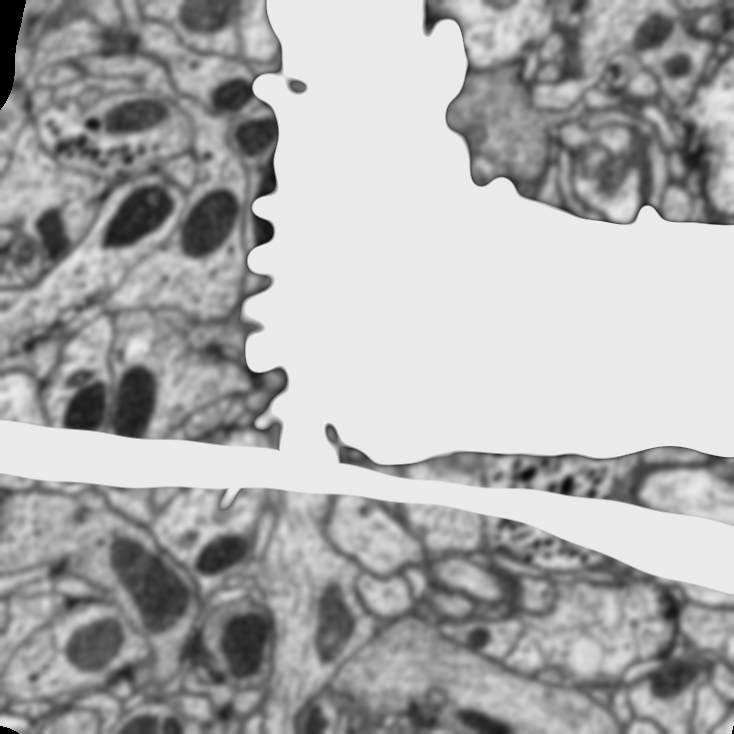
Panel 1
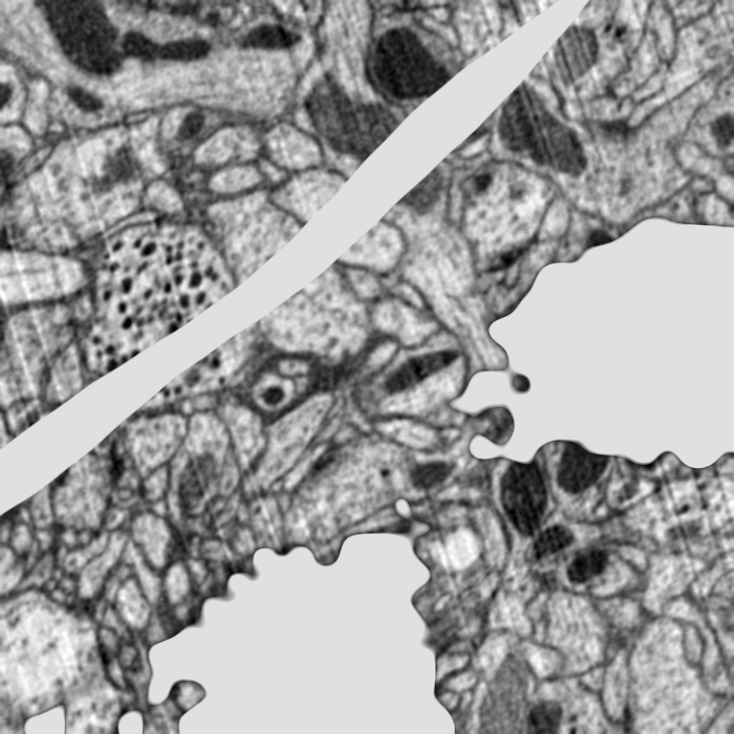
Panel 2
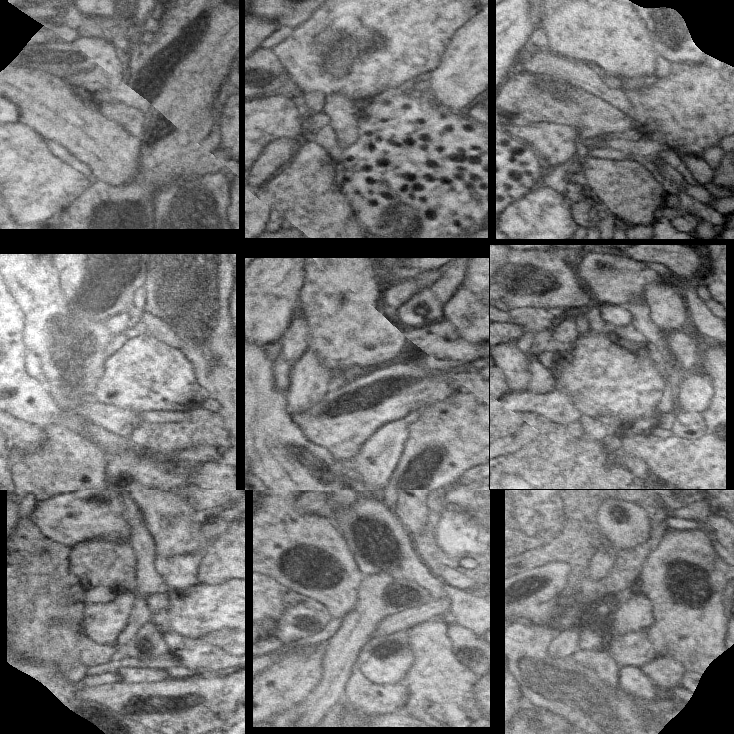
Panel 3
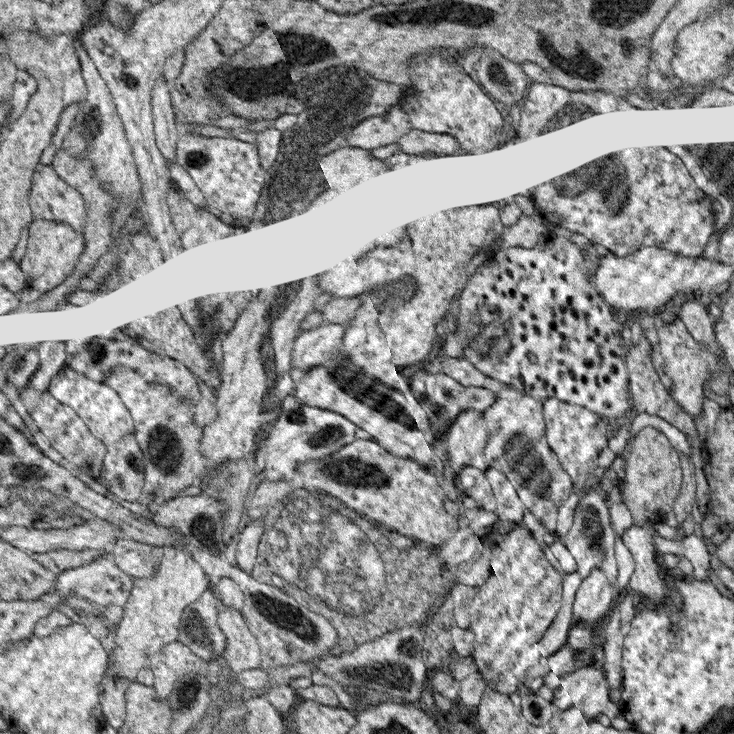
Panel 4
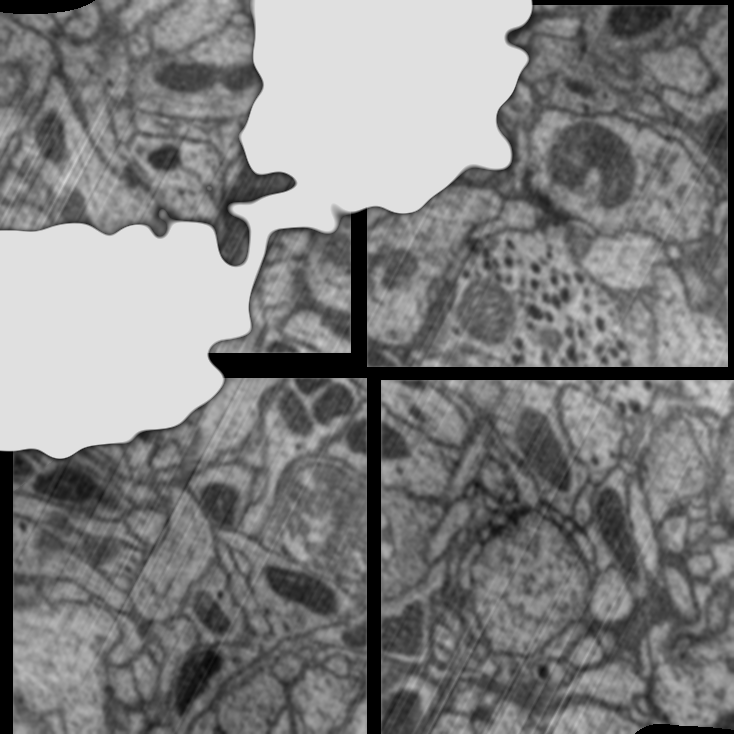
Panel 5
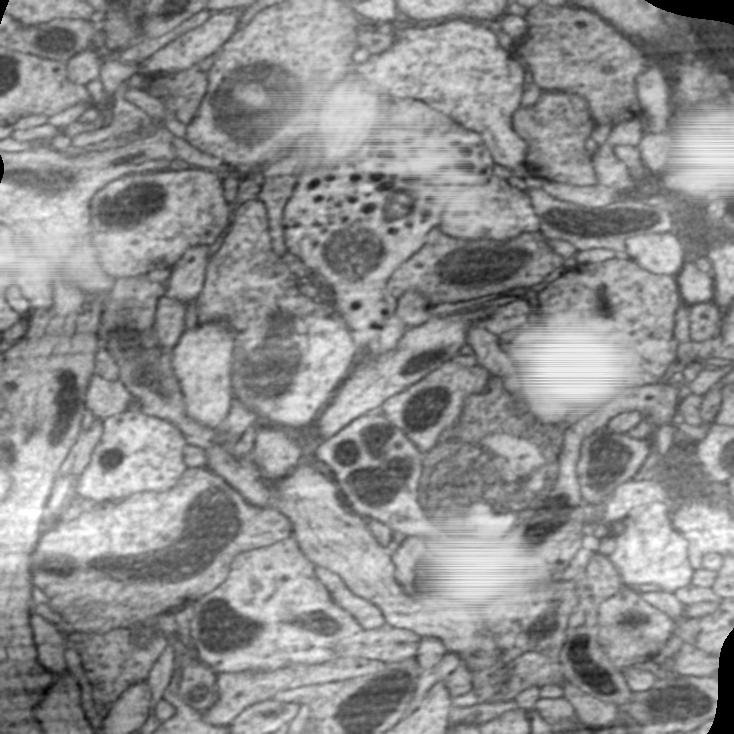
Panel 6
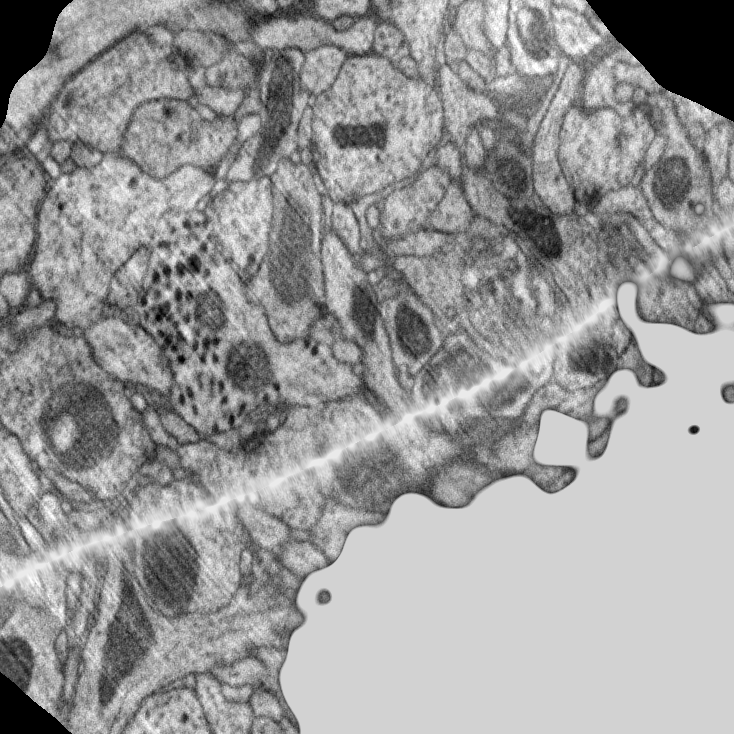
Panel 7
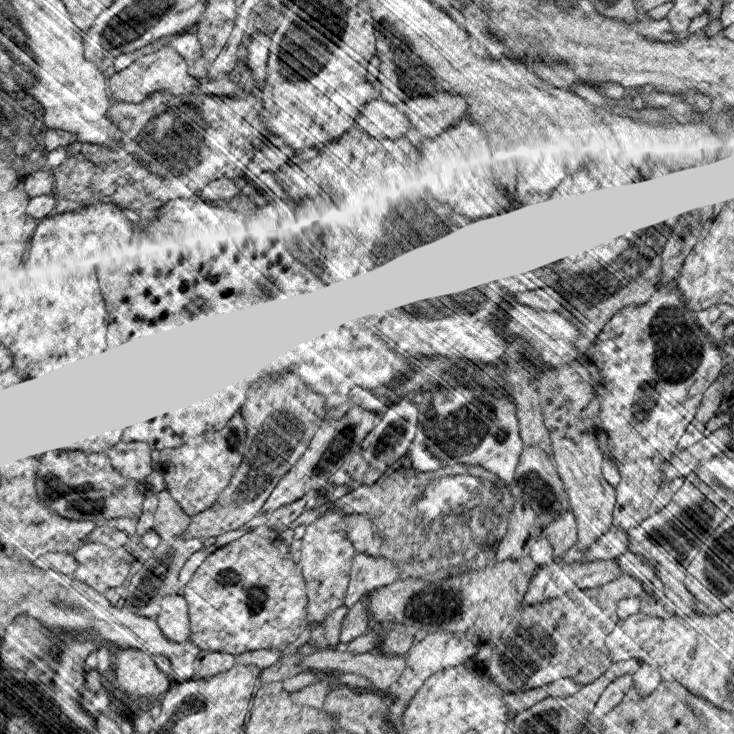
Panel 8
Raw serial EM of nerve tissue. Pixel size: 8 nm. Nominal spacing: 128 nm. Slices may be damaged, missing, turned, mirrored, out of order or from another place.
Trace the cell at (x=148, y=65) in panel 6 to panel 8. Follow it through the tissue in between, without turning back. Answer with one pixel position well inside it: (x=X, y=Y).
(x=161, y=71)

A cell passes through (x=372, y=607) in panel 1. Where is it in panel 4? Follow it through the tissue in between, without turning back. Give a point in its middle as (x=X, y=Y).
(x=374, y=132)

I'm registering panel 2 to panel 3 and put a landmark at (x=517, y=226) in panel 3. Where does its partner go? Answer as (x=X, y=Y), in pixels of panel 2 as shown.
(x=182, y=427)

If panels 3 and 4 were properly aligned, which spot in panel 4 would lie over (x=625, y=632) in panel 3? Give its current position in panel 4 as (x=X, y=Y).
(x=321, y=730)

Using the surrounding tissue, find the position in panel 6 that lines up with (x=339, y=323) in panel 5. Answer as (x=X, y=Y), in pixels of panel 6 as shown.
(x=342, y=383)

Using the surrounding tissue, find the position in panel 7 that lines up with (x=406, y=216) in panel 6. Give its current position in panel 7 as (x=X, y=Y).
(x=220, y=298)

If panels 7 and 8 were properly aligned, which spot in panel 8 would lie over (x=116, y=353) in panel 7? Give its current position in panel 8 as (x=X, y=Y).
(x=154, y=222)

